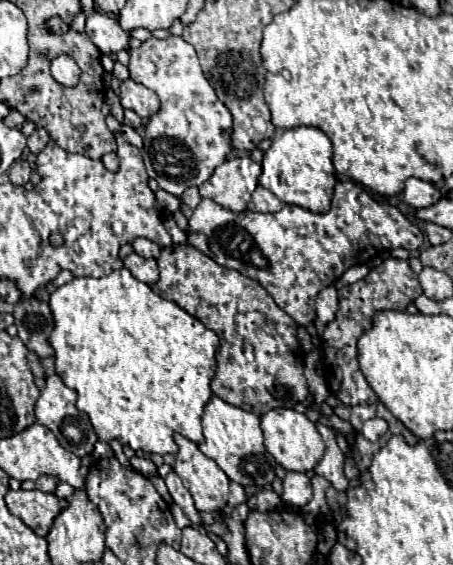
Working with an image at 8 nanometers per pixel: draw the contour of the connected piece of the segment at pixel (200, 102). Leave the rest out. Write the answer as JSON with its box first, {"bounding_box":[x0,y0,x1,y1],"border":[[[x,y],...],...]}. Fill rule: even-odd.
{"bounding_box":[130,37,232,195],"border":[[[168,37],[168,39],[148,39],[138,49],[130,51],[130,77],[136,83],[152,89],[160,97],[160,111],[148,121],[146,137],[144,137],[144,167],[152,179],[158,181],[158,187],[172,193],[182,195],[192,185],[202,185],[210,179],[214,169],[222,165],[232,151],[230,133],[232,133],[232,115],[226,105],[216,97],[214,89],[206,81],[196,51],[190,43],[182,37]]]}

